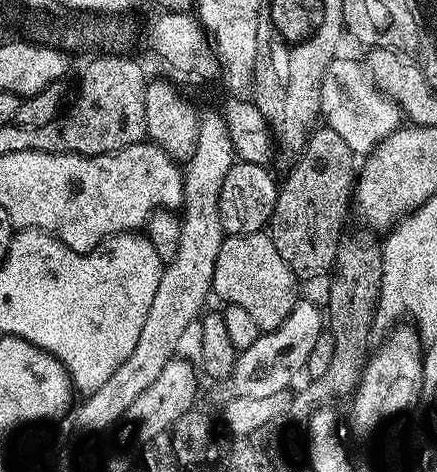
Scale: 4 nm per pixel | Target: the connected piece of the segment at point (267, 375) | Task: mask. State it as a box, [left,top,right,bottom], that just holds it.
[229,302,324,397]

